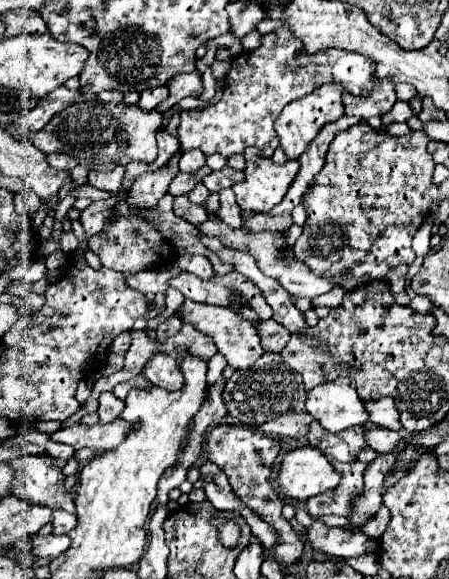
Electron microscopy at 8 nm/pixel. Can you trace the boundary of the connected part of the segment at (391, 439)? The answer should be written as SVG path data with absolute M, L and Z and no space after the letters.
M369 428L365 440L369 448L375 448L375 452L391 452L399 442L399 432L387 428Z

